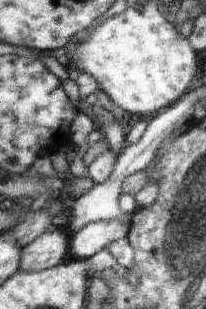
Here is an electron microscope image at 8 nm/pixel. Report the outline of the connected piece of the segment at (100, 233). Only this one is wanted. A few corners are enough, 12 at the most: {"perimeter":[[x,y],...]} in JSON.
{"perimeter":[[90,222],[70,235],[72,259],[94,256],[127,236],[129,226]]}

